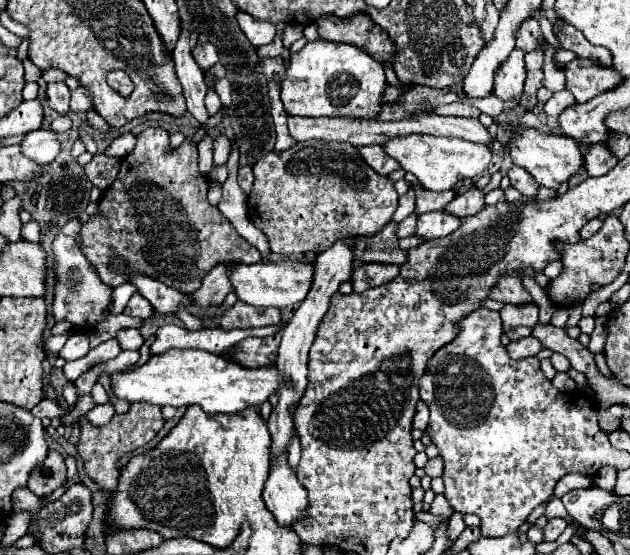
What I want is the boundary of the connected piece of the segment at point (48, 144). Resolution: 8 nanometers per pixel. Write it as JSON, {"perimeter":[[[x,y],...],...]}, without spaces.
{"perimeter":[[[37,129],[25,135],[25,139],[21,141],[21,149],[37,163],[53,163],[61,153],[61,143],[53,131]]]}

